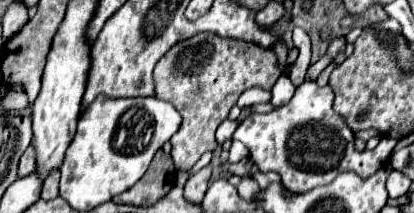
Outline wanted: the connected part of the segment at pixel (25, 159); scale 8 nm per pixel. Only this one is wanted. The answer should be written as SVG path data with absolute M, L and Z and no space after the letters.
M28 147L26 153L22 155L20 159L20 165L18 165L18 177L26 177L30 173L36 171L36 153L34 153L34 147Z

